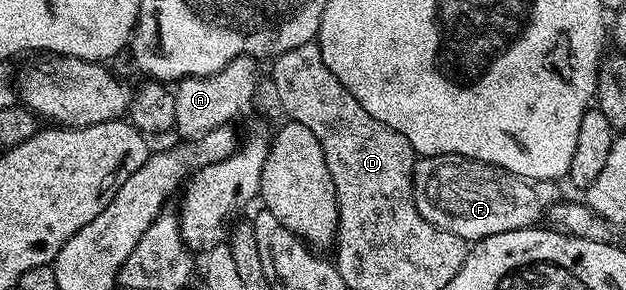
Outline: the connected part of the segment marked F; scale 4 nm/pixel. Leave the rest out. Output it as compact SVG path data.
M424 156L416 159L411 181L413 198L420 214L434 228L457 234L468 242L483 240L493 234L505 234L509 230L534 228L560 199L554 180L526 180L524 176L507 172L495 164L482 164L480 160L469 160L462 156Z

